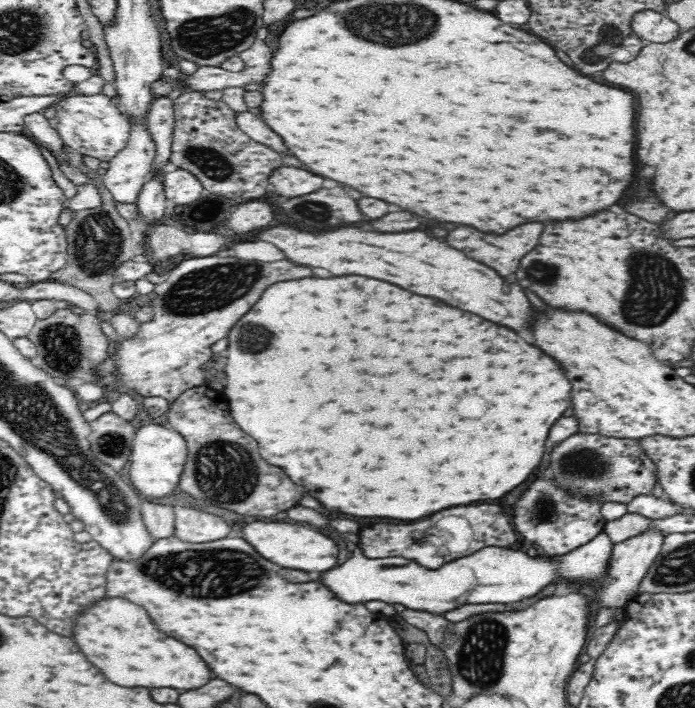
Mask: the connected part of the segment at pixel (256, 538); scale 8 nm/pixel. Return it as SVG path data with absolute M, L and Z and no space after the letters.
M250 522L242 526L242 538L249 542L260 556L266 560L292 570L304 570L304 572L326 572L336 566L338 562L338 546L328 536L296 526L296 524L284 524L284 522Z

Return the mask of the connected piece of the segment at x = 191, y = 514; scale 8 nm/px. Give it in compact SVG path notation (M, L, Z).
M174 506L175 531L180 540L187 543L207 543L226 538L230 524L226 524L220 516L198 512L192 508Z

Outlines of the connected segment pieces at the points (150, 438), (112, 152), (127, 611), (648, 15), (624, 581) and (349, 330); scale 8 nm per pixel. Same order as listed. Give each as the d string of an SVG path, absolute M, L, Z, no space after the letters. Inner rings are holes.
M156 423L139 427L130 452L128 476L133 484L132 487L140 491L141 497L147 496L148 500L168 496L179 486L187 456L186 439L178 431L169 430L166 426Z
M71 93L56 104L56 114L49 123L58 131L63 144L77 150L83 156L94 156L98 160L109 162L126 146L130 136L130 122L120 111L115 99L103 93L78 95Z
M102 598L90 608L82 610L74 618L74 638L80 646L80 650L86 654L86 658L104 672L104 676L126 688L134 686L146 686L146 688L178 688L178 690L196 690L210 682L212 672L208 670L206 662L198 656L196 650L190 646L166 636L156 628L156 624L150 620L148 612L142 606L134 606L132 602L124 598Z
M640 10L631 22L633 33L641 40L660 44L679 37L678 24L656 10Z
M652 527L613 546L610 562L608 562L608 565L610 565L608 574L600 584L595 585L601 608L624 607L639 595L638 587L642 577L648 572L654 559L660 554L664 537L664 535L660 535L658 529Z
M336 276L336 278L302 278L286 280L270 286L254 308L229 330L229 345L222 360L225 364L223 382L227 406L236 424L258 440L260 454L268 464L280 466L296 484L302 484L310 496L318 498L328 510L352 516L378 516L416 520L430 516L450 506L464 506L478 500L502 498L518 484L526 482L534 468L542 462L544 444L552 422L556 422L570 406L570 390L560 364L546 356L540 348L526 344L516 332L506 326L484 320L482 316L452 308L436 298L416 296L394 284L366 276ZM320 454L330 454L328 468L318 464Z

